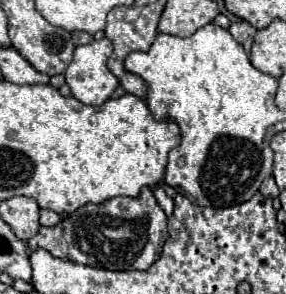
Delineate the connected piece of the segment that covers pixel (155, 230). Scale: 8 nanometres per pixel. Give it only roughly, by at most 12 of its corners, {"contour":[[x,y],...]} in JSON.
{"contour":[[153,191],[79,207],[29,247],[147,271],[167,217]]}

